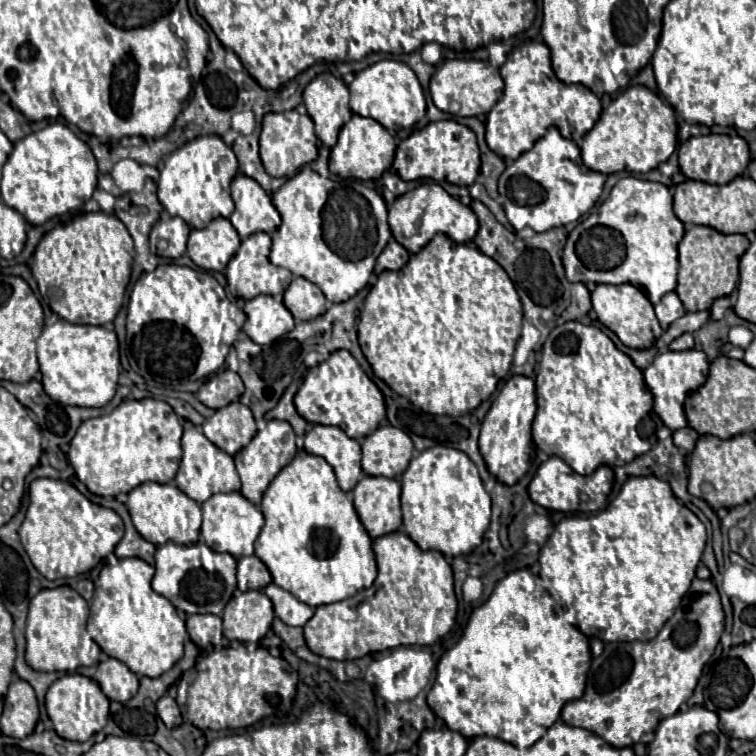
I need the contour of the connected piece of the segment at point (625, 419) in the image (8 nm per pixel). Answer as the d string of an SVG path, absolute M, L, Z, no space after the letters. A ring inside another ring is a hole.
M565 322L553 328L541 350L535 388L537 414L533 420L533 442L547 456L561 456L577 474L591 474L599 466L623 466L645 454L657 442L661 420L653 410L653 394L641 370L597 326Z

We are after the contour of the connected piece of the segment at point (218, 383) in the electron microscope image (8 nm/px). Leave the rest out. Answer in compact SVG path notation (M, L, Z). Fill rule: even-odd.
M219 370L211 374L203 386L197 392L197 398L207 406L207 408L223 408L233 400L239 400L243 394L245 386L241 382L241 376L231 370Z

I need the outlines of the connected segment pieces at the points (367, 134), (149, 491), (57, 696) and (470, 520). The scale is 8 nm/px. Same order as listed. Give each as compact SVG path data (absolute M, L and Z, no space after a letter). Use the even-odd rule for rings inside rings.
M353 114L353 118L341 128L337 144L331 148L329 170L341 178L357 180L377 180L385 170L389 170L395 156L393 136L373 118L363 118Z
M143 482L129 492L127 508L137 532L141 532L141 536L145 536L145 540L153 542L155 546L161 546L169 540L177 544L195 544L199 540L201 506L183 494L175 484Z
M65 674L57 678L49 686L49 692L45 696L45 708L53 722L55 732L61 738L77 742L83 742L91 738L95 732L99 732L109 718L109 698L103 694L103 690L95 680L81 674Z
M433 446L409 462L401 480L403 528L421 550L439 550L445 556L467 554L477 548L489 528L491 498L483 488L477 466L465 452Z

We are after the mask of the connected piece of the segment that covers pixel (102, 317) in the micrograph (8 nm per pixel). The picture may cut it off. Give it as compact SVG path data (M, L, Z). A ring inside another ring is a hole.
M83 212L78 214L67 224L55 226L51 232L47 232L41 242L35 248L31 272L39 286L41 298L49 304L53 312L57 312L63 320L71 324L99 324L105 326L113 322L117 316L125 290L131 276L131 264L135 258L135 246L129 230L115 214L105 212Z

